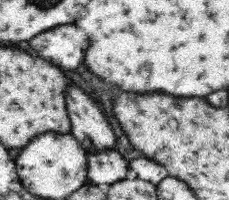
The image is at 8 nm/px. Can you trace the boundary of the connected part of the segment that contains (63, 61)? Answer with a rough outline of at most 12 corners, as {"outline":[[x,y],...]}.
{"outline":[[74,23],[27,41],[35,56],[68,70],[80,66],[84,32]]}

